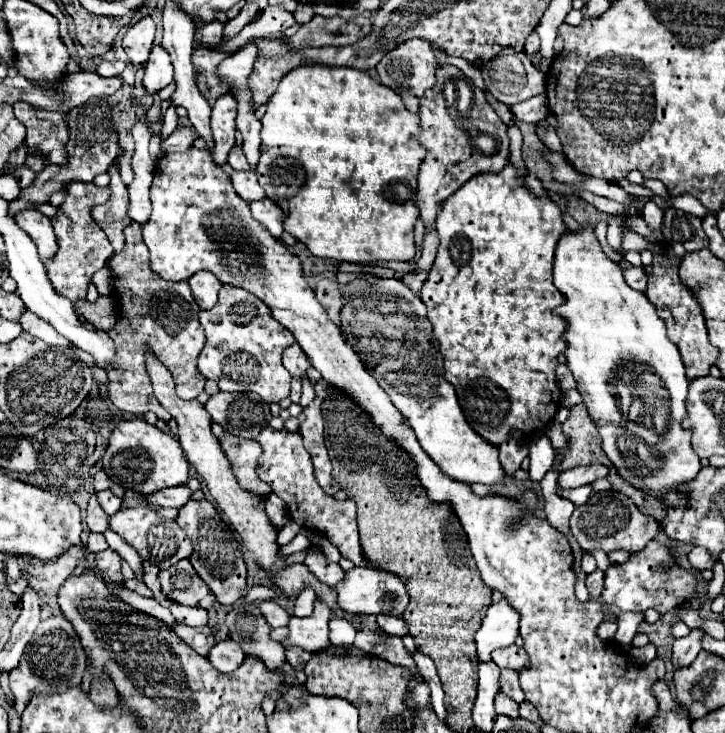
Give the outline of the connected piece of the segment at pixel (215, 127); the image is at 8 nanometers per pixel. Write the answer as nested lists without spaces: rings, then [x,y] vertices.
[[[232,95],[220,97],[212,107],[212,159],[216,165],[226,163],[236,135],[236,99]]]

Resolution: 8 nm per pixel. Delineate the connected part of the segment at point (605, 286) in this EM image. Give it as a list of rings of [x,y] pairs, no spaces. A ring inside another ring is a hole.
[[[590,223],[582,225],[578,231],[568,229],[560,237],[554,255],[554,285],[566,297],[566,305],[558,307],[554,313],[564,317],[568,323],[564,331],[564,339],[568,341],[568,367],[574,373],[578,391],[600,431],[604,453],[618,469],[618,473],[636,489],[644,489],[650,495],[666,493],[664,503],[680,505],[680,501],[686,501],[686,495],[682,495],[678,487],[696,477],[696,473],[700,471],[700,459],[692,455],[688,431],[680,427],[688,395],[684,365],[678,347],[666,335],[666,325],[658,317],[656,307],[644,293],[626,285],[620,265],[602,251],[596,239],[594,225]],[[634,365],[648,367],[652,373],[644,375],[644,369],[624,369]]]

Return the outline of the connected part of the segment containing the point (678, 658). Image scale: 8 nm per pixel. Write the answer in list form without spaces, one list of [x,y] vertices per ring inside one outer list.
[[[694,629],[688,637],[674,641],[674,649],[672,649],[672,665],[674,667],[678,667],[678,669],[688,667],[696,659],[696,655],[702,649],[702,645],[700,645],[702,635],[704,633],[700,629]]]

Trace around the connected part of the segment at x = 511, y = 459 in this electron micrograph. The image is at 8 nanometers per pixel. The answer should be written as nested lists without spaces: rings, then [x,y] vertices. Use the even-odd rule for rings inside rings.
[[[508,439],[508,443],[500,445],[500,465],[506,475],[514,475],[516,469],[520,469],[520,463],[528,457],[528,445],[520,445],[514,439]]]

